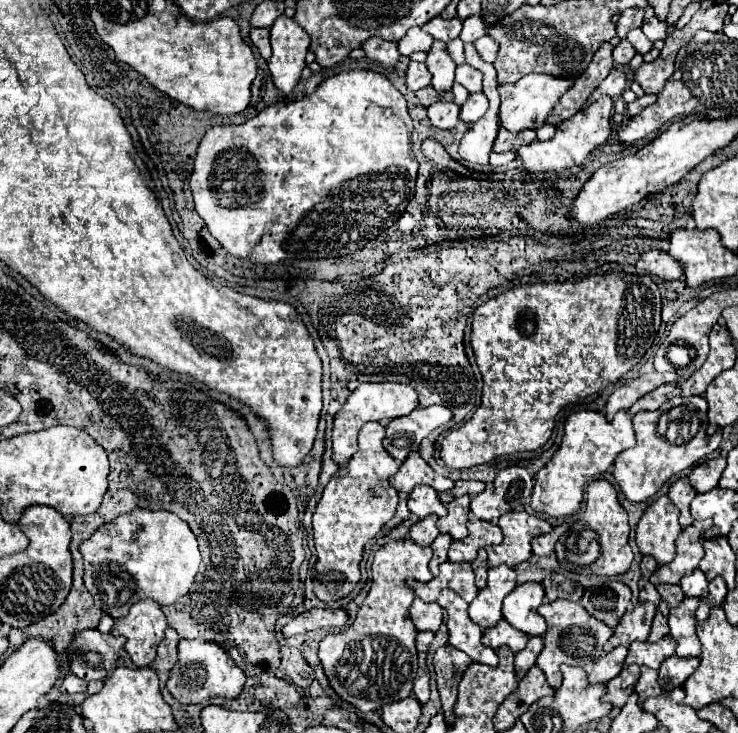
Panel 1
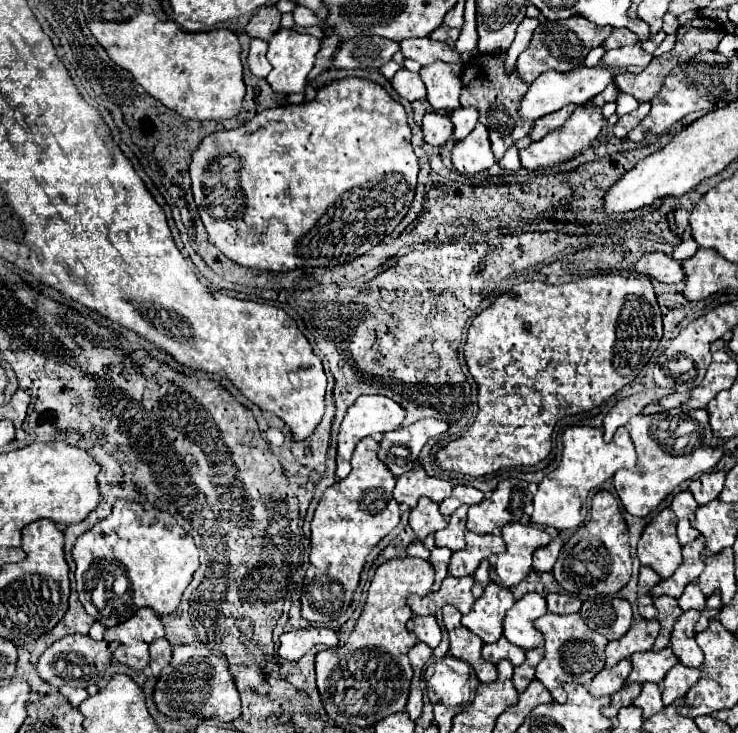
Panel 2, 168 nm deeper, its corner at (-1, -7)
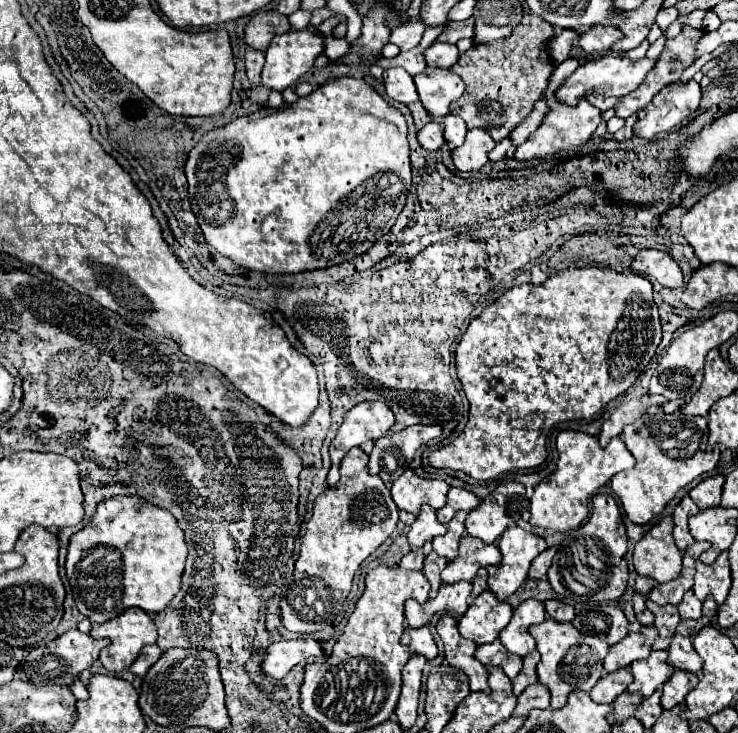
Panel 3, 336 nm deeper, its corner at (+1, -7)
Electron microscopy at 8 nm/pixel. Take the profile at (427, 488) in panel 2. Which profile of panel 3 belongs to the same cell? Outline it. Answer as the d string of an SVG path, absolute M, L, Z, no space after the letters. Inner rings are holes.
M406 469L392 483L392 499L398 509L418 515L422 505L430 505L432 509L440 509L446 505L448 483L438 479L422 479L412 469Z

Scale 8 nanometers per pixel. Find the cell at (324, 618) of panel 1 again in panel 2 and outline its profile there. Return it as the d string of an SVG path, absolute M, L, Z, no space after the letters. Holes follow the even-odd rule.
M306 627L298 631L288 631L280 635L280 647L278 655L290 663L300 661L304 653L308 653L316 645L326 645L326 647L336 647L338 645L338 635L332 629L326 627Z

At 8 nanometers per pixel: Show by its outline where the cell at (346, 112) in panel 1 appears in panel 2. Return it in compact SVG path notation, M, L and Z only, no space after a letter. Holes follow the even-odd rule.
M346 77L346 79L332 81L330 85L318 89L316 97L308 103L266 109L260 115L256 115L254 119L246 121L238 129L216 131L216 133L204 137L202 143L198 145L198 149L192 153L190 177L192 177L192 193L194 193L196 205L198 205L200 219L208 231L208 241L214 247L218 247L228 259L232 259L238 265L244 265L250 269L287 272L304 269L304 267L344 265L344 263L356 259L358 255L368 253L386 235L390 235L396 229L396 225L404 219L404 215L408 213L410 203L414 199L416 177L418 177L418 159L416 159L412 143L410 143L410 127L406 121L404 107L398 101L394 101L386 93L386 89L380 87L378 83L372 83L368 79L358 79L358 77Z

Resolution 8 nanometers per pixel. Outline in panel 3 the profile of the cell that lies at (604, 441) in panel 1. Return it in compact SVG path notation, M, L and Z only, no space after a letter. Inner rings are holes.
M560 431L556 439L556 449L560 453L556 471L548 479L540 481L530 499L530 525L552 531L570 531L588 517L588 499L606 481L610 481L614 473L630 469L636 461L620 437L614 437L608 447L600 447L596 437L592 435L580 431Z

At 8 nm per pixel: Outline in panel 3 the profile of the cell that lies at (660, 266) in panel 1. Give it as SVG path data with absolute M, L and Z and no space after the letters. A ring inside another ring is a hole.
M644 249L634 257L632 271L656 279L664 287L682 287L682 271L666 251Z

